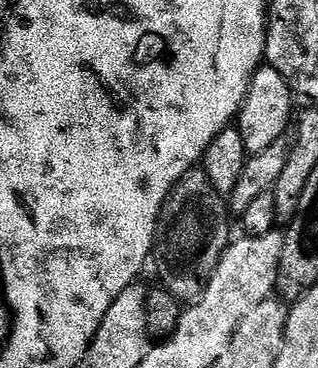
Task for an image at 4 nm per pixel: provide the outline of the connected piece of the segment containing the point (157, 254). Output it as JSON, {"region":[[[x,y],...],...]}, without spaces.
{"region":[[[204,171],[187,173],[169,193],[161,210],[151,264],[157,267],[160,287],[167,289],[175,299],[192,302],[203,294],[219,258],[231,243],[230,237],[225,237],[225,212],[227,204],[222,193],[211,186]]]}

